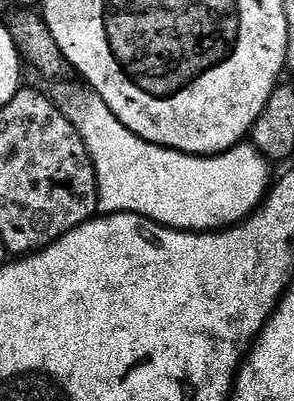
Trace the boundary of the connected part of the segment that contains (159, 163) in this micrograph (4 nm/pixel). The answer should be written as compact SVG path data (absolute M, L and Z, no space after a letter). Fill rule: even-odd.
M83 89L77 94L62 95L58 98L58 105L64 115L76 125L76 130L86 144L88 155L92 157L92 166L96 170L98 210L101 215L137 214L174 230L215 232L243 222L256 213L260 203L267 198L274 178L273 167L255 146L241 144L215 156L197 156L184 154L181 150L167 150L165 146L156 146L130 132L112 115L108 105L95 92Z

